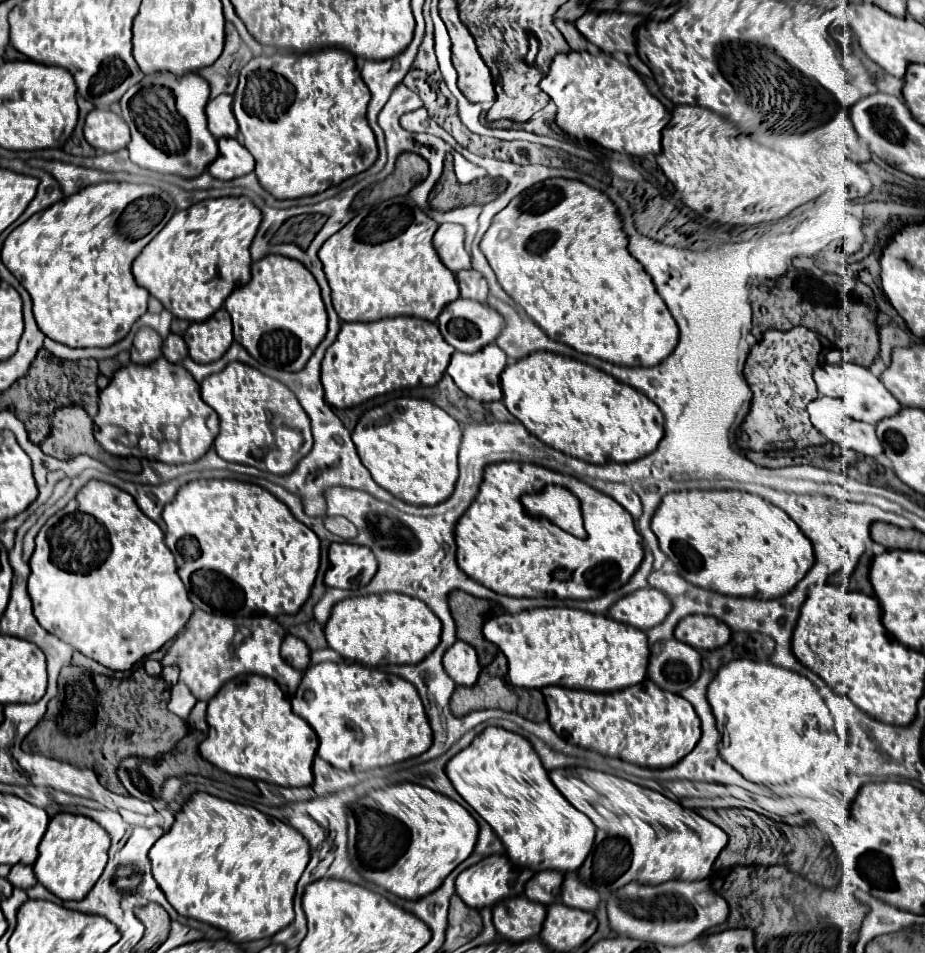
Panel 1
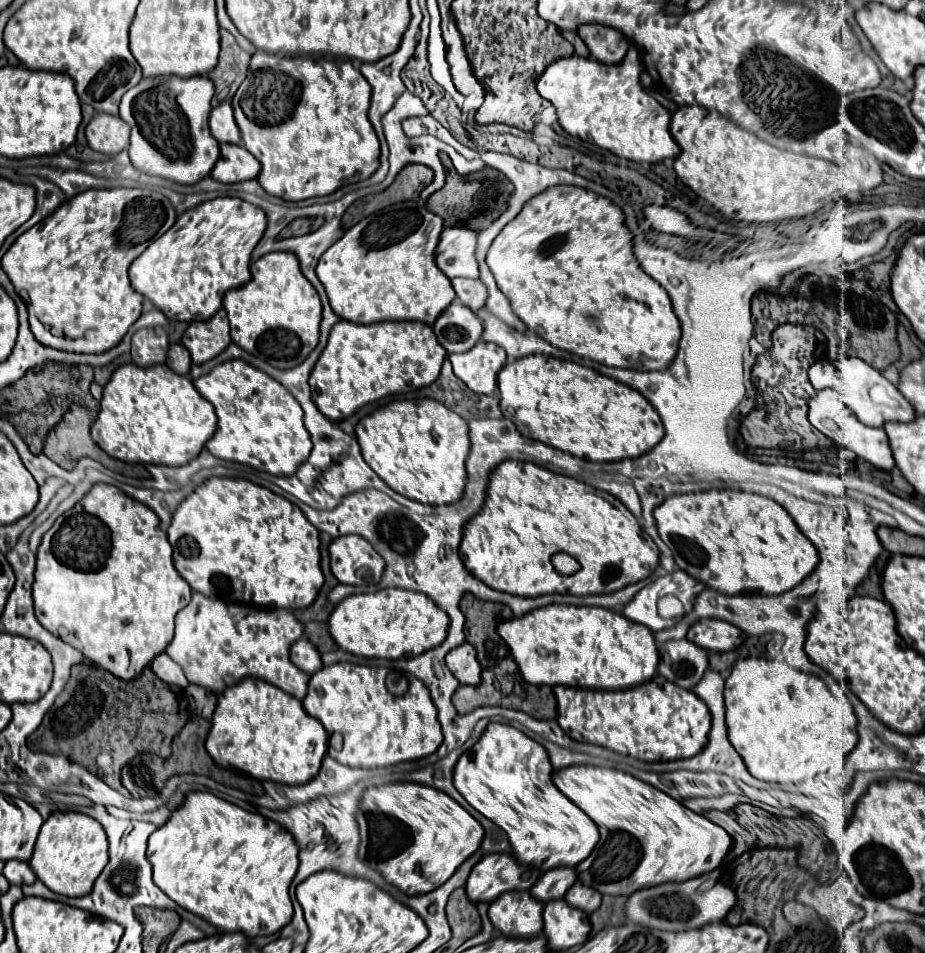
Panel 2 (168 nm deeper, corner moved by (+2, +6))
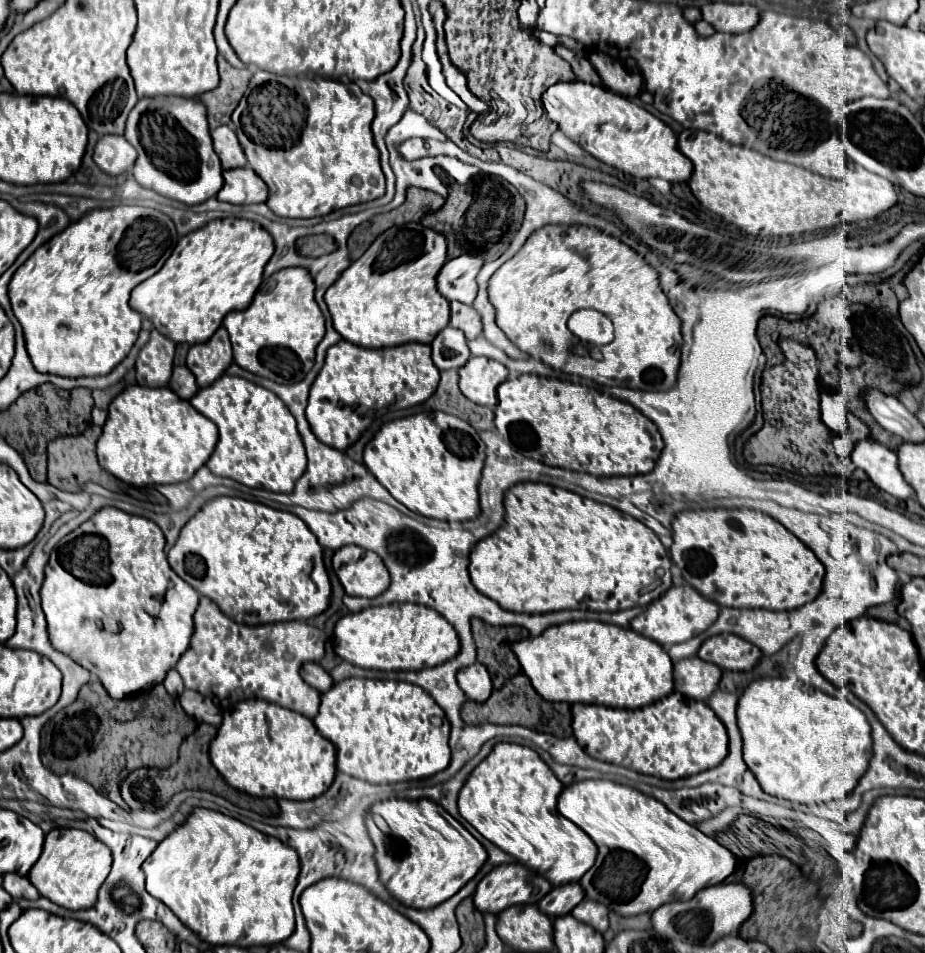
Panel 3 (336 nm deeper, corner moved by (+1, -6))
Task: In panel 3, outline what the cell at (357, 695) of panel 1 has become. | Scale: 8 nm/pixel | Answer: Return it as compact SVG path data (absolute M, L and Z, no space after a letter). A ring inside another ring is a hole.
M346 679L334 683L334 687L322 695L320 711L314 717L314 725L318 727L320 735L330 739L338 749L336 773L346 773L368 783L414 781L436 775L450 765L448 719L438 703L434 703L434 699L430 699L430 695L422 691L422 687L416 687L412 683L380 679Z

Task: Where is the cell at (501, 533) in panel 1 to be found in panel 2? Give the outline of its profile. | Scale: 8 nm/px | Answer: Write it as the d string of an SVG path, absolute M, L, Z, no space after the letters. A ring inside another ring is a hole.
M503 461L489 475L483 509L465 523L459 555L463 565L491 589L519 597L539 597L545 593L613 593L629 583L649 577L657 565L659 549L647 533L641 533L637 519L611 493L595 491L573 477L553 475L551 471L527 461ZM559 551L575 557L581 563L581 571L571 577L557 575L549 559Z

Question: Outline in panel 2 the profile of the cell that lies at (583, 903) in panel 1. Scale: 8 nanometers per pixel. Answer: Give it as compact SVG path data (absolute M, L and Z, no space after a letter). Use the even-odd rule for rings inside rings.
M577 881L567 893L565 893L565 901L571 907L577 907L585 913L595 911L601 905L601 893L593 891L593 887L585 887L581 881Z

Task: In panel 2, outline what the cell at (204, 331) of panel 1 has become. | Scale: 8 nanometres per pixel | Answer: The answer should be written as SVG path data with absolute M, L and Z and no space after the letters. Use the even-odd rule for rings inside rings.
M219 309L209 321L193 321L183 333L181 341L191 353L193 363L201 365L219 355L229 343L229 321L225 309Z

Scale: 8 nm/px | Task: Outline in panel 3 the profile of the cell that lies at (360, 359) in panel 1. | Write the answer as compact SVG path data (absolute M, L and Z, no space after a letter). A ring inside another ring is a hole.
M340 341L332 345L326 353L324 367L320 369L312 389L310 389L310 399L306 407L306 419L314 431L314 435L328 447L336 451L346 451L352 443L358 441L358 437L370 427L370 423L380 417L386 411L396 411L396 409L408 409L418 403L424 403L434 389L438 387L440 381L440 371L434 367L430 359L430 347L428 345L402 345L394 349L364 349L348 341Z

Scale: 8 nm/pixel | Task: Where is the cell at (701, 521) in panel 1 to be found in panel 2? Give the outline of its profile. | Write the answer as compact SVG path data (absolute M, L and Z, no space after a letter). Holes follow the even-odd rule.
M711 489L701 493L671 495L665 499L665 503L661 503L661 507L657 507L653 515L659 537L671 549L677 567L719 593L779 595L799 585L819 563L815 545L801 533L789 513L785 513L779 503L773 503L757 493Z

